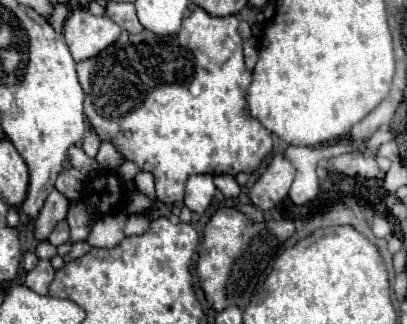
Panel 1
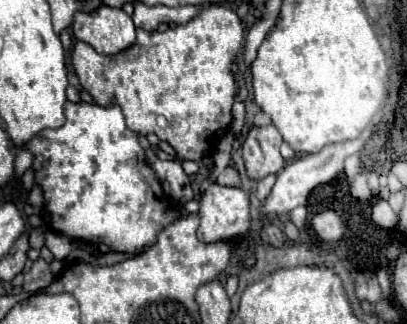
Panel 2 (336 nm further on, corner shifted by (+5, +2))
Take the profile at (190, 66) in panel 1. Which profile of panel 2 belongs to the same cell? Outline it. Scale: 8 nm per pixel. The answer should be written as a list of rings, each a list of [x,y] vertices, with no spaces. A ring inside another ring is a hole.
[[[208,4],[200,10],[200,14],[196,18],[192,18],[188,24],[182,24],[182,26],[174,26],[174,28],[168,28],[164,32],[146,32],[146,30],[136,30],[136,42],[118,52],[118,54],[112,54],[112,56],[106,56],[106,54],[98,54],[92,46],[84,44],[84,42],[76,42],[74,48],[72,48],[72,66],[74,66],[74,72],[82,84],[82,88],[96,100],[96,104],[100,106],[120,106],[122,108],[122,114],[126,118],[126,126],[138,134],[156,134],[160,140],[168,142],[174,150],[176,150],[176,158],[178,160],[196,160],[200,162],[202,158],[214,154],[214,146],[220,142],[220,138],[226,134],[226,130],[230,128],[232,124],[232,104],[234,104],[234,90],[236,90],[236,84],[234,84],[234,76],[232,76],[232,60],[236,58],[238,50],[242,48],[242,40],[244,40],[244,28],[242,28],[242,20],[238,18],[238,14],[234,12],[234,8],[230,6],[224,6],[224,4]]]

